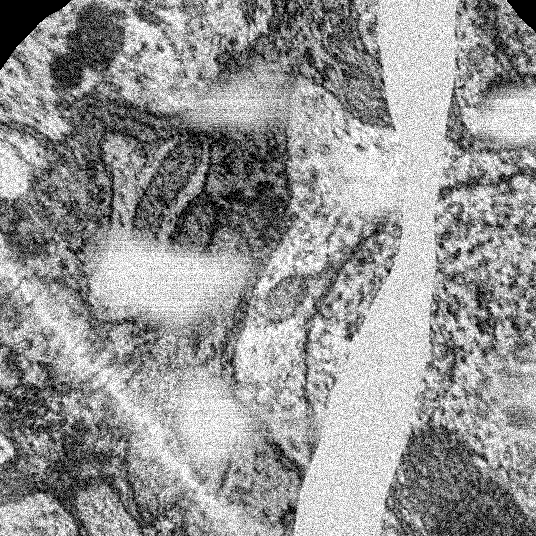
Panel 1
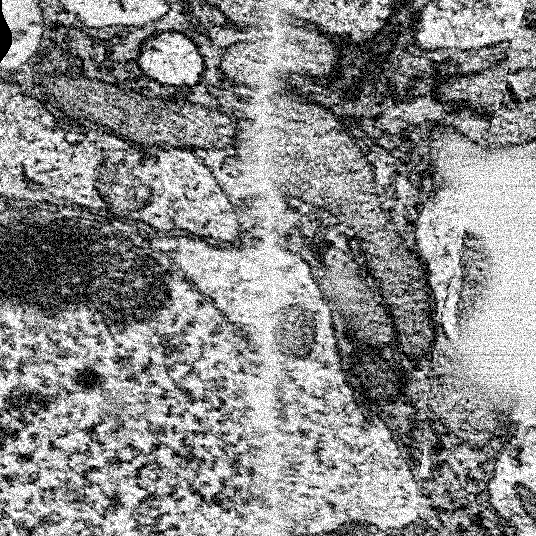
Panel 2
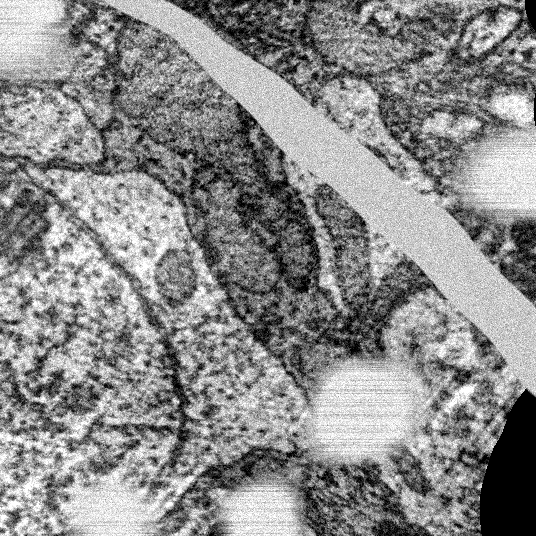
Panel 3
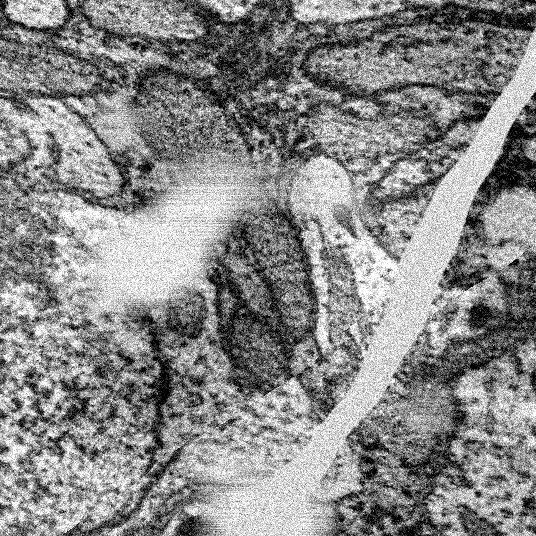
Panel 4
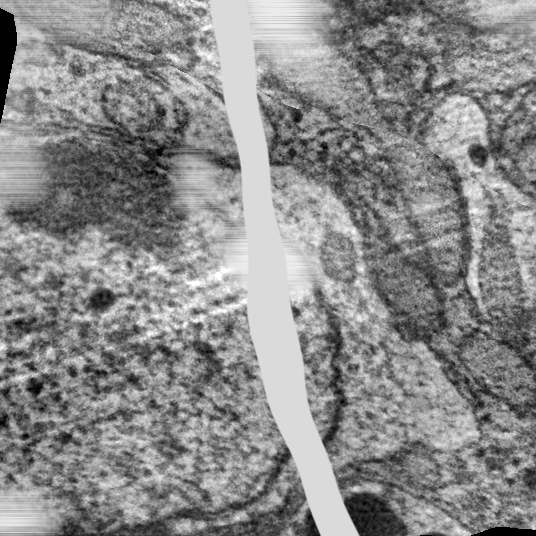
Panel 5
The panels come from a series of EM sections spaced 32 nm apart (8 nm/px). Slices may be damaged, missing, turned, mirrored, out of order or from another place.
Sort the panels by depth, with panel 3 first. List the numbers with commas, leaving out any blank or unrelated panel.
3, 1, 2, 4, 5

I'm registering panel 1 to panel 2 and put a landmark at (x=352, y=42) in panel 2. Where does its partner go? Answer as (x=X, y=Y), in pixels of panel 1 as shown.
(x=68, y=497)

